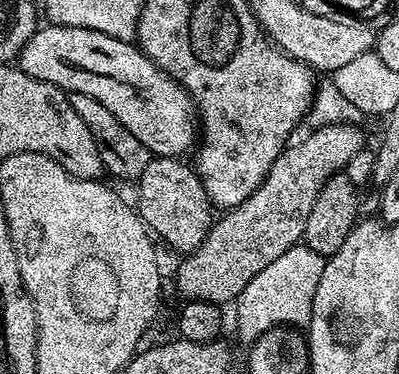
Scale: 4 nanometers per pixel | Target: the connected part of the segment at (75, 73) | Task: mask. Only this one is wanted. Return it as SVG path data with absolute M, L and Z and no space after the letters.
M54 24L44 27L44 30L43 27L36 29L32 38L19 50L17 65L25 72L25 76L33 76L33 80L45 80L66 90L68 95L93 96L93 100L105 104L105 108L109 108L109 112L113 112L113 116L117 116L117 120L121 120L121 124L125 124L125 128L129 128L129 132L133 132L133 136L137 136L137 140L145 144L152 156L157 152L161 152L161 158L165 158L165 152L177 152L183 156L188 153L185 144L191 147L196 145L197 140L189 140L189 136L197 136L197 132L189 132L189 126L197 126L195 103L191 101L186 90L174 82L165 71L157 68L157 64L153 64L134 41L117 40L113 36L105 36L105 32L89 28Z

